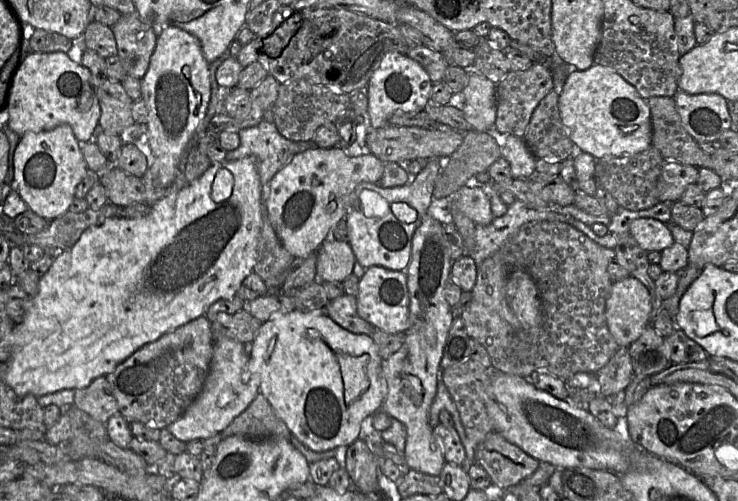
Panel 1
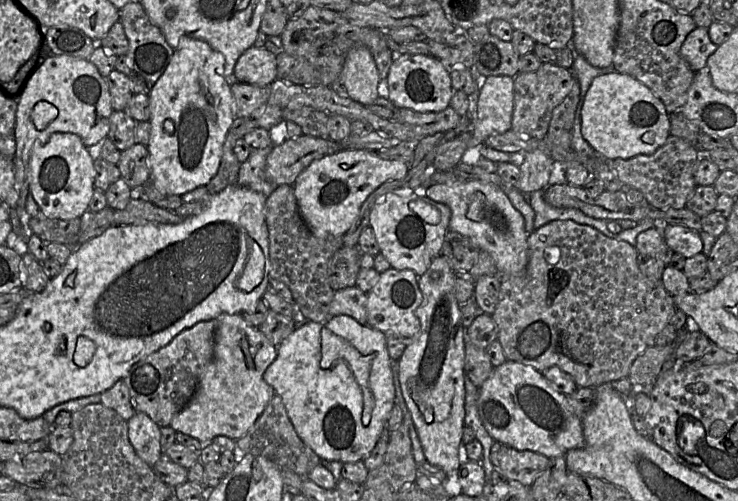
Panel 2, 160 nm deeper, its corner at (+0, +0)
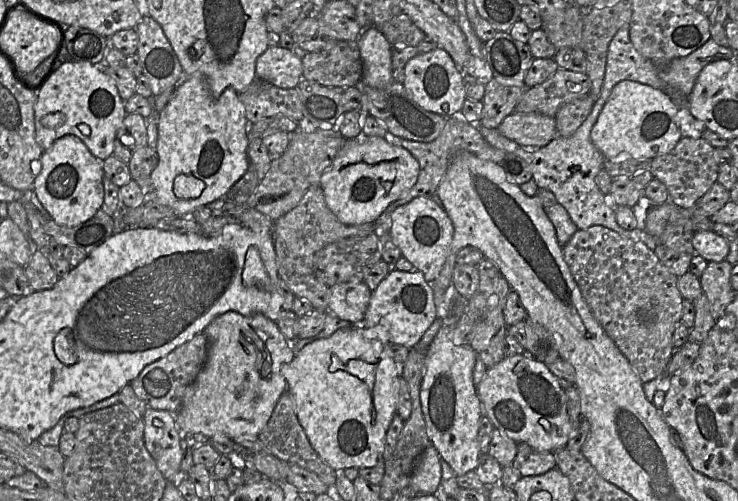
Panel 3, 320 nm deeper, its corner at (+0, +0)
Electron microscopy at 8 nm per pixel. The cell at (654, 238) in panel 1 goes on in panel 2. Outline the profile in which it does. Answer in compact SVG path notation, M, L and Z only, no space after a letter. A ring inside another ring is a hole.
M666 224L661 226L667 246L684 258L702 253L703 241L700 234L685 226Z

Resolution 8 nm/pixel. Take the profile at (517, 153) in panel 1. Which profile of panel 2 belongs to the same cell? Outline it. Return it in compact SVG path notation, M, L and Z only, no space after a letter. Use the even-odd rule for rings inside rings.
M542 150L524 153L524 160L519 166L521 177L518 189L524 195L544 190L549 184L554 160Z

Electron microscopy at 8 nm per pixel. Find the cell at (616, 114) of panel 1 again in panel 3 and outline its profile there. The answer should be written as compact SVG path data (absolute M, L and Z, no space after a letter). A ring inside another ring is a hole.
M622 80L612 89L592 130L591 140L609 161L651 161L669 153L683 137L677 124L679 107L663 91L634 80Z

